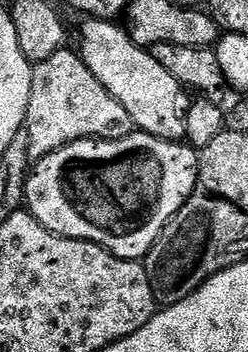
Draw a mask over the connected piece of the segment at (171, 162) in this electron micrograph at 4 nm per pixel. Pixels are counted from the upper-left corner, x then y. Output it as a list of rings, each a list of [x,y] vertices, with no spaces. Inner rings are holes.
[[[135,133],[119,139],[81,139],[37,160],[26,176],[25,206],[57,235],[98,243],[121,259],[141,260],[152,249],[168,221],[188,201],[198,180],[199,152],[182,141]]]

